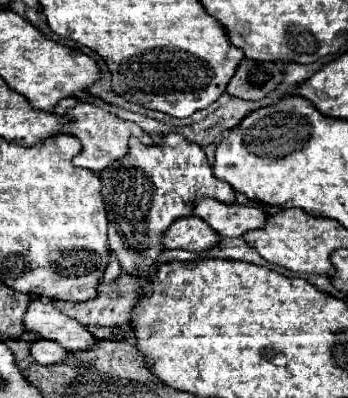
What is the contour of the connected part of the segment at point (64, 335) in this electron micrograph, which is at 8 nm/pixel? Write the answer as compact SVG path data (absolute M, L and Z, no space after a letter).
M32 300L30 310L24 316L26 330L38 332L42 338L56 340L66 350L86 350L98 344L98 340L74 318L68 318L52 302L46 300Z

